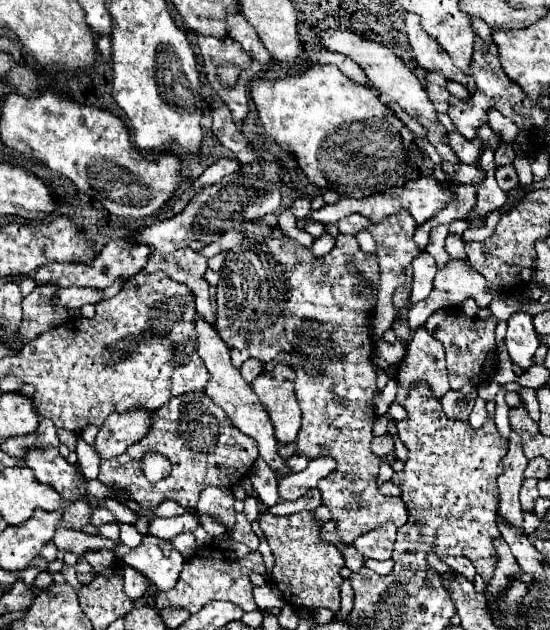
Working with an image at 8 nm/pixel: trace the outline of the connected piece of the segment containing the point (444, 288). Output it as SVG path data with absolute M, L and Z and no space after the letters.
M448 260L446 266L438 270L436 273L436 278L434 278L434 290L430 292L430 296L426 300L420 300L412 306L412 310L408 312L408 326L412 330L420 328L426 318L430 314L434 314L436 310L440 308L448 308L450 306L459 306L466 300L466 298L474 298L476 304L480 308L488 308L490 306L490 300L496 296L496 292L486 292L486 282L484 278L466 262L466 260Z

